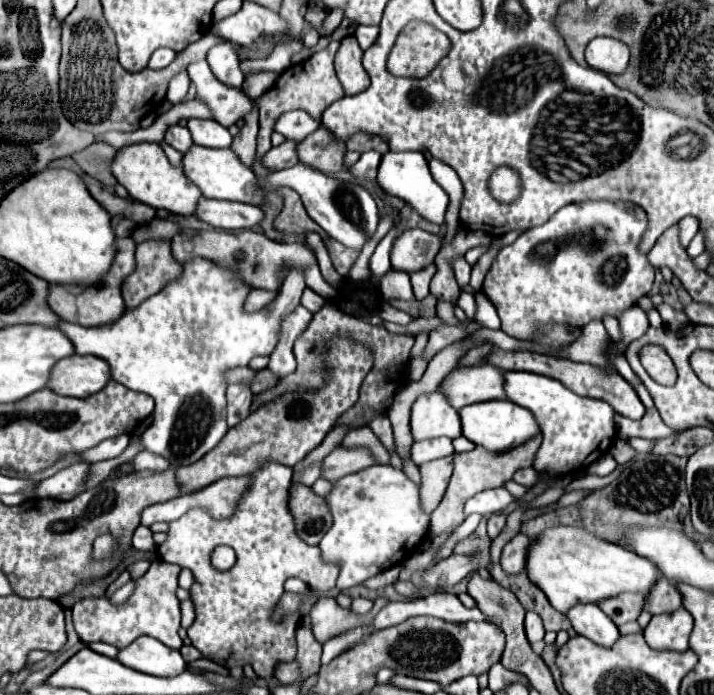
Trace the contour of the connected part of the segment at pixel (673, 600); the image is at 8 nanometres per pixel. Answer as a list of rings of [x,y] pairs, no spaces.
[[[660,576],[652,586],[652,590],[646,594],[642,610],[652,614],[662,614],[662,612],[674,612],[680,606],[682,606],[682,596],[678,588],[664,576]]]

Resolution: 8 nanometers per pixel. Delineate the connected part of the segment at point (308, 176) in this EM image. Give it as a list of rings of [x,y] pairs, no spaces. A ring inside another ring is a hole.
[[[296,164],[288,170],[282,172],[272,172],[266,180],[256,180],[258,188],[268,194],[270,190],[276,190],[280,186],[290,186],[292,190],[296,190],[304,202],[304,208],[308,208],[308,216],[320,226],[324,228],[336,242],[340,242],[342,246],[360,252],[362,246],[374,236],[376,226],[378,226],[378,208],[374,198],[358,184],[350,184],[350,182],[342,182],[336,178],[330,178],[326,174],[322,174],[316,168],[310,168],[306,164]]]

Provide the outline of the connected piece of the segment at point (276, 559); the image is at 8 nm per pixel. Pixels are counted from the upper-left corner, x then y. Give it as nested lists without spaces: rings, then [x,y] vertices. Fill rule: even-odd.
[[[264,464],[256,474],[252,474],[252,488],[246,498],[238,504],[238,510],[232,518],[214,522],[206,512],[192,510],[182,516],[182,520],[172,522],[168,530],[168,540],[158,546],[158,554],[166,562],[174,562],[182,568],[188,568],[194,576],[194,584],[190,588],[190,598],[196,608],[196,618],[188,628],[188,638],[192,646],[196,646],[206,658],[212,662],[232,668],[250,664],[260,678],[272,678],[274,666],[280,662],[292,662],[296,658],[296,628],[300,626],[298,614],[288,614],[280,622],[274,622],[272,614],[284,594],[286,578],[300,578],[308,584],[308,588],[318,592],[328,592],[336,586],[338,568],[332,564],[324,564],[320,560],[320,548],[308,546],[296,534],[294,518],[288,510],[288,490],[292,486],[292,468],[282,464]],[[220,544],[232,546],[236,552],[236,564],[230,570],[216,570],[210,562],[212,550]]]

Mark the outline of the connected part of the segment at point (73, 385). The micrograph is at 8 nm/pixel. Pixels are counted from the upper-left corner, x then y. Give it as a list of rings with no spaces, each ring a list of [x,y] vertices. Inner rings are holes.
[[[72,354],[52,366],[48,388],[62,396],[88,398],[110,380],[110,366],[98,356]]]

